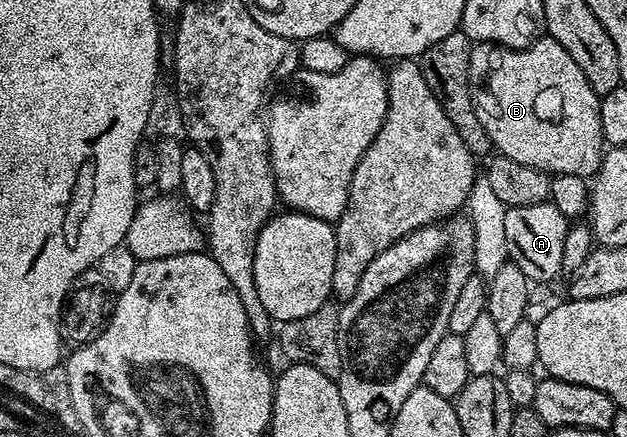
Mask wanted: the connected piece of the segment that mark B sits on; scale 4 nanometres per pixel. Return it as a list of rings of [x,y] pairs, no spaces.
[[[543,36],[523,50],[510,50],[492,42],[475,42],[470,48],[470,95],[476,116],[488,132],[490,145],[505,158],[516,160],[528,168],[544,170],[553,176],[567,174],[590,180],[598,173],[604,153],[600,128],[600,95],[588,84],[588,76],[556,40]]]

